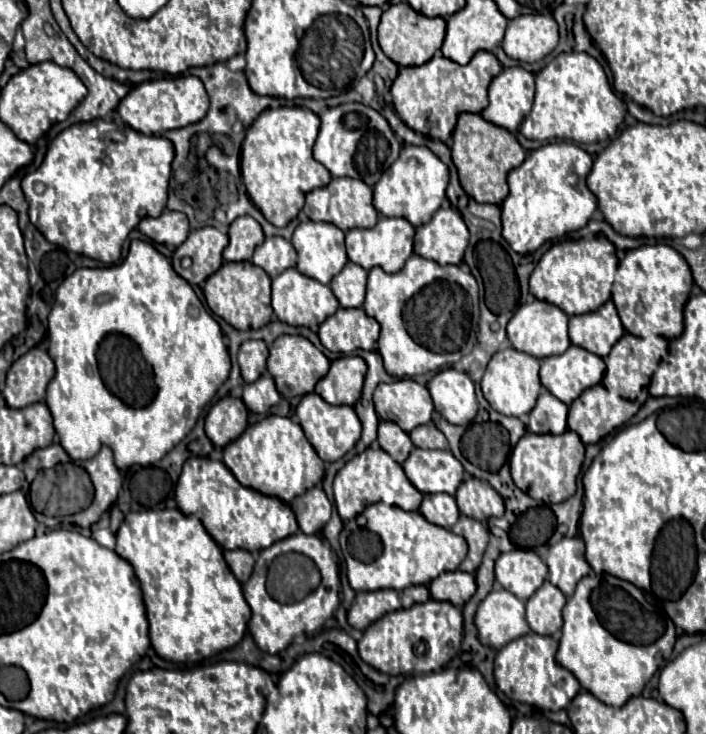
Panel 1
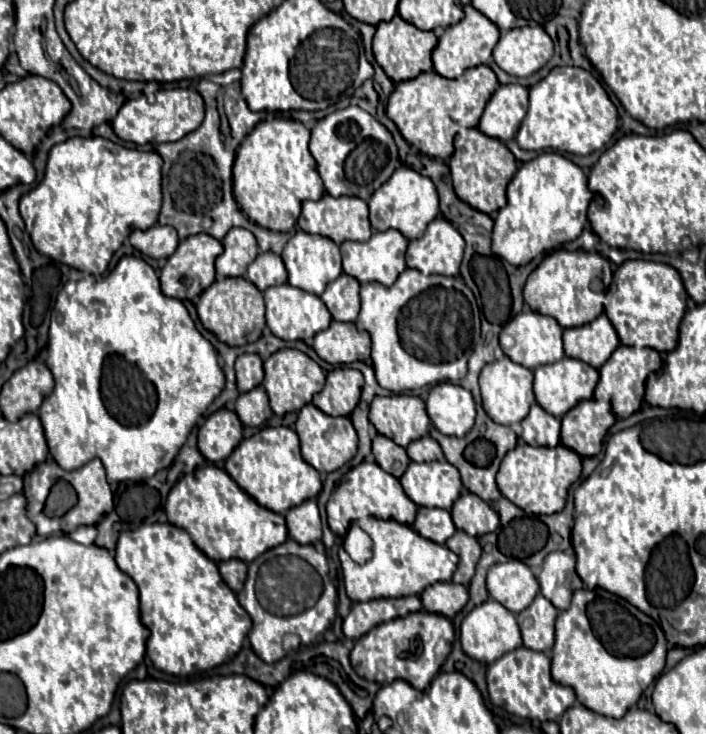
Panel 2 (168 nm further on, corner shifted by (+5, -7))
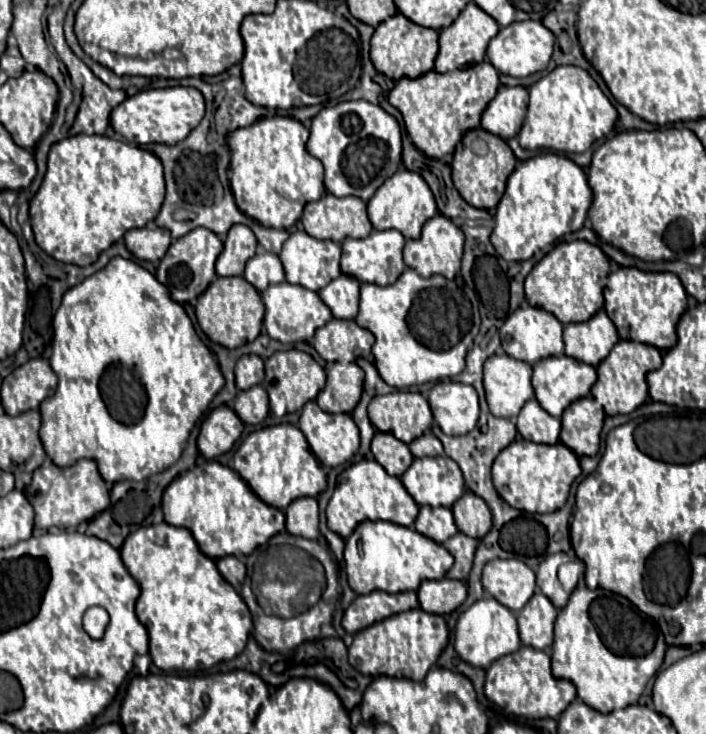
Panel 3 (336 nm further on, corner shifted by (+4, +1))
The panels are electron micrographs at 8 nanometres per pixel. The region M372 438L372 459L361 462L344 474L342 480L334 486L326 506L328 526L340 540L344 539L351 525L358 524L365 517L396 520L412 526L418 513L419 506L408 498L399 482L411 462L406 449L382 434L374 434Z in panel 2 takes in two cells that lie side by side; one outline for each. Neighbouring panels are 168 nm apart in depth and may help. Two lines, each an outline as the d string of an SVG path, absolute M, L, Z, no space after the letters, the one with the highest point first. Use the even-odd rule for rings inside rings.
M374 434L372 438L372 460L376 461L388 474L400 479L411 462L406 449L382 434Z
M372 459L365 460L348 470L333 489L326 506L327 523L340 540L344 539L351 525L358 524L365 517L375 516L381 520L396 520L401 524L412 526L418 513L419 506L416 506L405 494L399 479L388 474Z

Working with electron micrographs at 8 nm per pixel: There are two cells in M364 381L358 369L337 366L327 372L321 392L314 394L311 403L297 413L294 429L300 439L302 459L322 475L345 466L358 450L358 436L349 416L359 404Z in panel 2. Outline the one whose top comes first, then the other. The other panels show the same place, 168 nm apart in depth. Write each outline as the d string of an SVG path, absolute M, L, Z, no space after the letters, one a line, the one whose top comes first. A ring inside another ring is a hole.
M337 366L327 372L321 392L314 394L311 403L330 416L350 416L359 404L364 381L358 369Z
M312 403L301 408L297 415L294 429L300 439L302 459L317 472L322 475L334 472L354 458L359 441L349 416L330 416Z

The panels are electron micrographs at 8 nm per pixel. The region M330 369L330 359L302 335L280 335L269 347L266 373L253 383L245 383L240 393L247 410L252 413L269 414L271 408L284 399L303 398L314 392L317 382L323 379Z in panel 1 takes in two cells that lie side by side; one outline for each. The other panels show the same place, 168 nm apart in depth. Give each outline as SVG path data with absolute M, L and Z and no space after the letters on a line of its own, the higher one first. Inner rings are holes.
M280 335L269 347L266 372L275 381L277 391L284 399L303 398L314 392L317 382L323 379L330 369L330 359L302 335Z
M269 372L263 374L253 383L245 383L240 391L243 391L243 394L240 393L240 397L247 406L247 410L256 414L269 414L271 408L282 400Z

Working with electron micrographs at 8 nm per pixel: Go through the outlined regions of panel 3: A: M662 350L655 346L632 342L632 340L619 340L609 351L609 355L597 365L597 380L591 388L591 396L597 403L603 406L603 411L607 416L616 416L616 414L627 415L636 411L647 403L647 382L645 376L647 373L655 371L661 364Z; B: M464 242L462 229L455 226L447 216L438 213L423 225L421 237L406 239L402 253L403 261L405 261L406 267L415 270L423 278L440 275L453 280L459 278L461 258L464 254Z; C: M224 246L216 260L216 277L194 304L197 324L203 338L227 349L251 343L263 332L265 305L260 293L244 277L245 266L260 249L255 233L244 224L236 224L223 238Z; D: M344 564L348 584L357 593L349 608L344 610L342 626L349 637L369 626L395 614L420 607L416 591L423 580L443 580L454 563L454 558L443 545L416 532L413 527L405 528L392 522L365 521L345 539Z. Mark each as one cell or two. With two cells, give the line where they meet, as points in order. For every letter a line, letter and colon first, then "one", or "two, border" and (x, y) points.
A: one
B: one
C: two, border (216, 277), (232, 275), (243, 277)
D: two, border (415, 591), (405, 590), (391, 593), (375, 590), (357, 595)

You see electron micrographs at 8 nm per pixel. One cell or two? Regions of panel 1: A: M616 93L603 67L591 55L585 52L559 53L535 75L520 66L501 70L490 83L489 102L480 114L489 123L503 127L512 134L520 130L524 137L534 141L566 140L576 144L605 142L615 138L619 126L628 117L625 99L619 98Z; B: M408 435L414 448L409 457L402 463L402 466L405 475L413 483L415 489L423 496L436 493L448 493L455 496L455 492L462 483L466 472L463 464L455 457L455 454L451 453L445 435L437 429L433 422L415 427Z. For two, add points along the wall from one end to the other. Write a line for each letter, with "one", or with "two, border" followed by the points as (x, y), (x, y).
A: two, border (534, 75), (533, 101), (530, 110), (520, 122), (519, 129)
B: two, border (414, 447), (432, 448), (449, 450)

